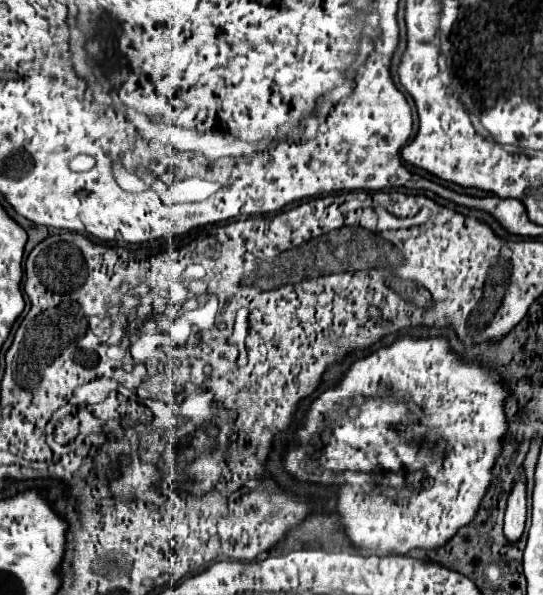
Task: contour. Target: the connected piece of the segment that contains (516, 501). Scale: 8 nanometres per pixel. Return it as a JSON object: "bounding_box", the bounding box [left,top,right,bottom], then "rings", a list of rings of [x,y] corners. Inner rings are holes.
{"bounding_box":[503,470,525,544],"rings":[[[521,470],[513,486],[513,492],[509,494],[503,531],[507,542],[515,544],[521,540],[523,530],[525,530],[525,474]]]}

